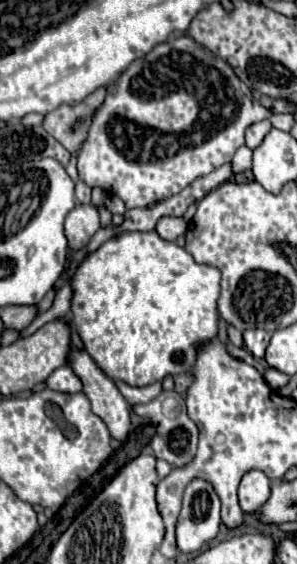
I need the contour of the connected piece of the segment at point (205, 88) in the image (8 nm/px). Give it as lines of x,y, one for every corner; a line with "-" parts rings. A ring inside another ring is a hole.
179,35
131,63
127,71
107,87
105,101
95,109
91,127
77,155
79,181
117,195
127,209
147,207
153,201
169,199
197,177
229,163
235,151
245,143
245,129
269,115
271,111
255,99
251,89
223,59
215,57
195,39

